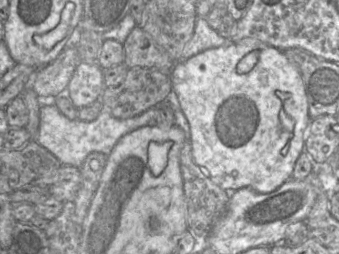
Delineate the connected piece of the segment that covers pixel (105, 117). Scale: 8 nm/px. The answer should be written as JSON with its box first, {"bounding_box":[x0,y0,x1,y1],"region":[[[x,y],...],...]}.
{"bounding_box":[36,97,155,168],"region":[[[39,97],[40,123],[36,141],[52,153],[65,166],[79,168],[86,157],[92,152],[99,152],[108,156],[118,140],[124,135],[149,125],[155,117],[155,109],[150,108],[140,115],[127,119],[114,117],[108,108],[102,108],[98,117],[93,121],[69,119],[62,114],[55,104],[56,97]]]}

